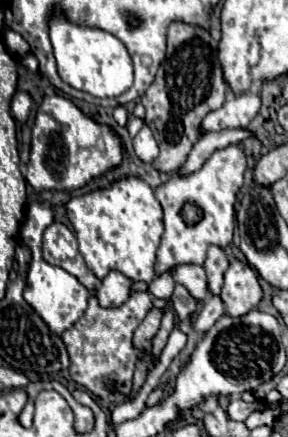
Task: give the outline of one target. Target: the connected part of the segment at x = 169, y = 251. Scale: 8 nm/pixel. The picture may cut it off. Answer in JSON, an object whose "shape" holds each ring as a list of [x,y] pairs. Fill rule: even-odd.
{"shape":[[[228,145],[224,149],[214,151],[200,171],[178,177],[172,175],[166,183],[162,183],[154,193],[164,209],[164,235],[158,247],[158,259],[156,259],[156,273],[164,273],[168,269],[174,269],[182,263],[196,263],[202,265],[206,251],[210,245],[218,245],[226,249],[234,239],[234,227],[236,227],[236,195],[242,189],[244,183],[244,171],[246,171],[246,153],[242,145]],[[184,205],[196,205],[202,211],[202,219],[194,225],[188,225],[180,213]]]}

